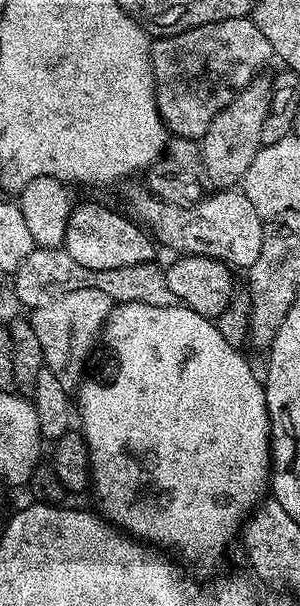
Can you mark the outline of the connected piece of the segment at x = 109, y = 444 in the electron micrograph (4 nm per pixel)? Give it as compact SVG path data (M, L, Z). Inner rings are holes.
M173 302L168 303L118 303L110 311L109 317L105 319L103 340L109 343L109 348L117 359L117 373L114 374L110 384L85 384L78 390L77 396L75 392L75 412L76 415L77 412L81 415L79 431L85 437L89 447L91 492L97 495L98 506L96 507L100 515L114 528L142 542L148 542L161 550L174 548L175 551L181 552L185 560L217 560L224 554L225 547L232 540L234 543L238 539L247 514L257 507L271 484L271 441L265 386L259 379L258 373L256 376L252 366L241 357L242 353L232 348L227 338L223 338L223 334L219 334L214 321L195 314L184 306L178 306Z

